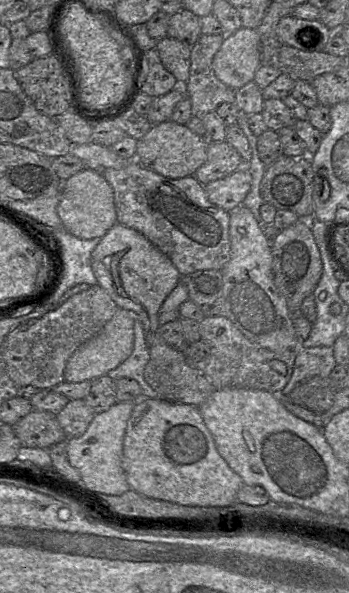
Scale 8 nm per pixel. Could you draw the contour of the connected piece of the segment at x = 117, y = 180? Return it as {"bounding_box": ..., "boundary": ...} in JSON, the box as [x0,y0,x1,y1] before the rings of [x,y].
{"bounding_box":[101,159,230,276],"boundary":[[[135,159],[121,169],[107,168],[101,173],[113,189],[117,223],[144,235],[171,260],[181,276],[200,270],[221,271],[229,261],[230,213],[209,201],[204,185],[194,176],[171,179],[142,166]]]}

